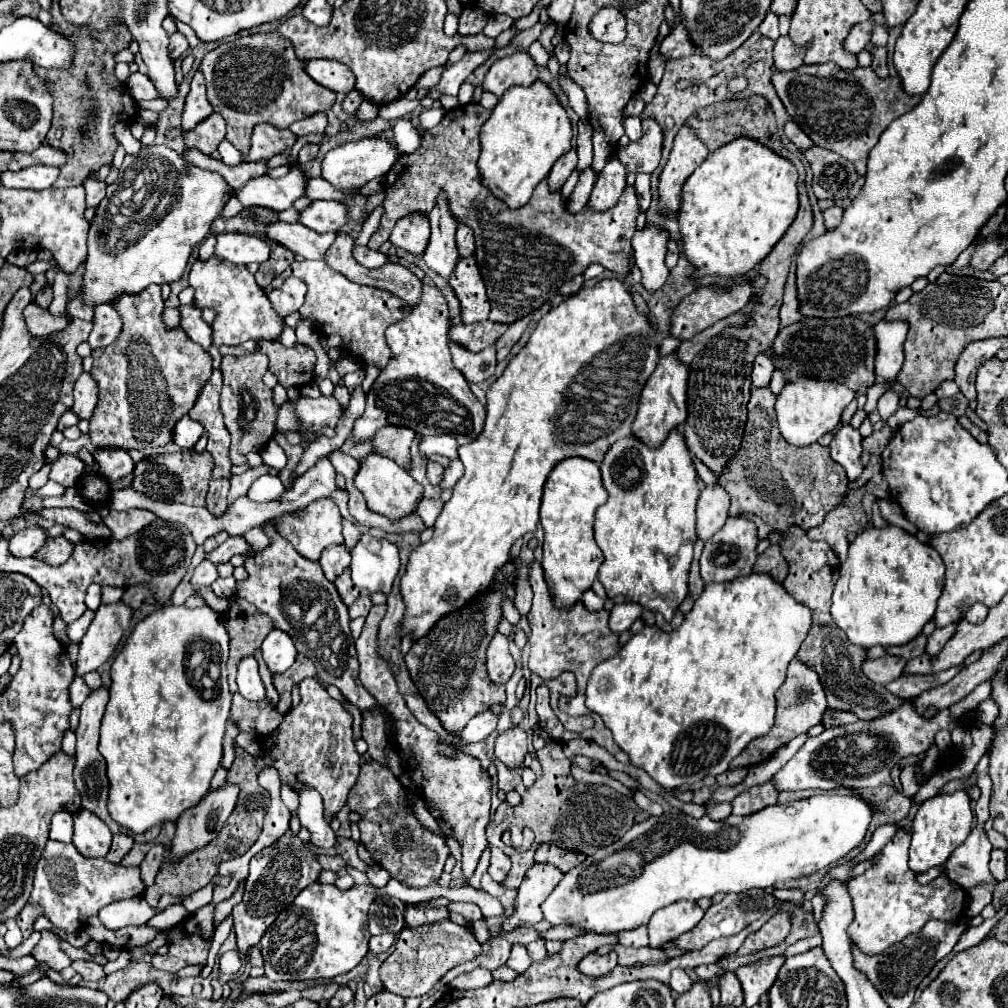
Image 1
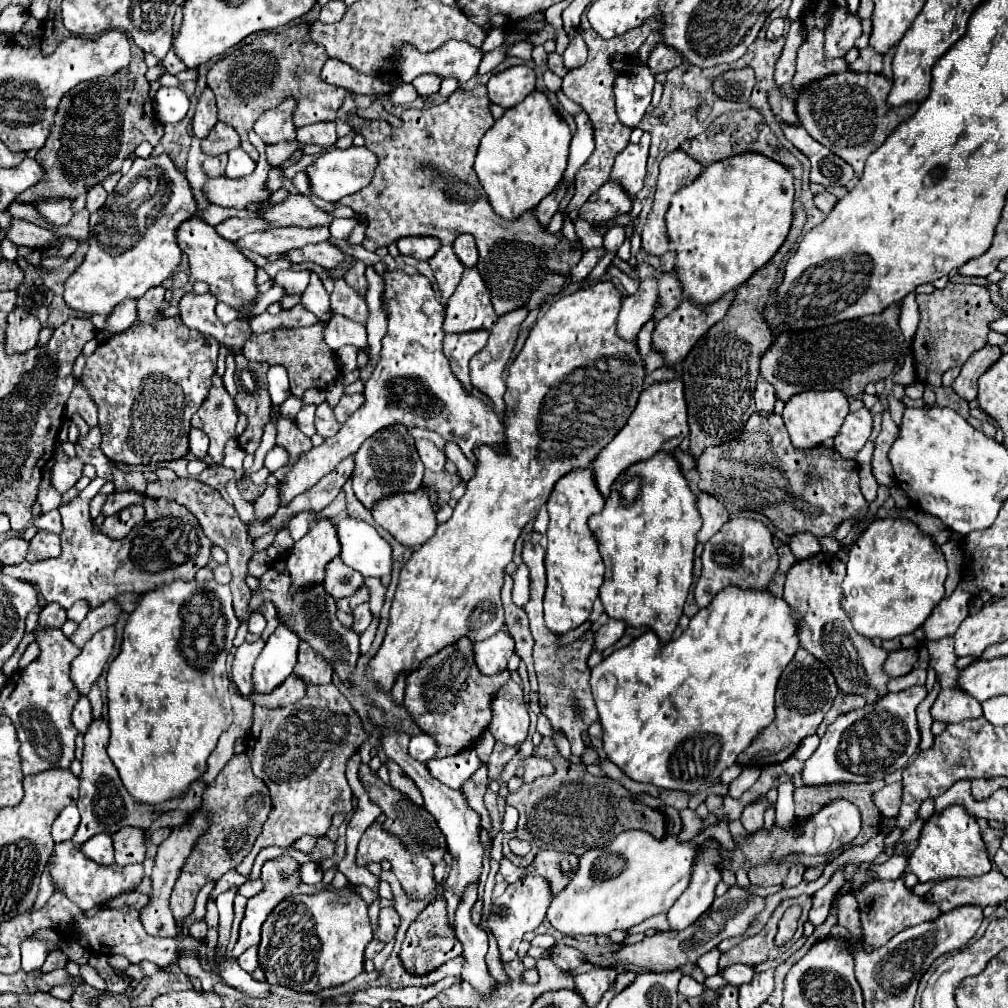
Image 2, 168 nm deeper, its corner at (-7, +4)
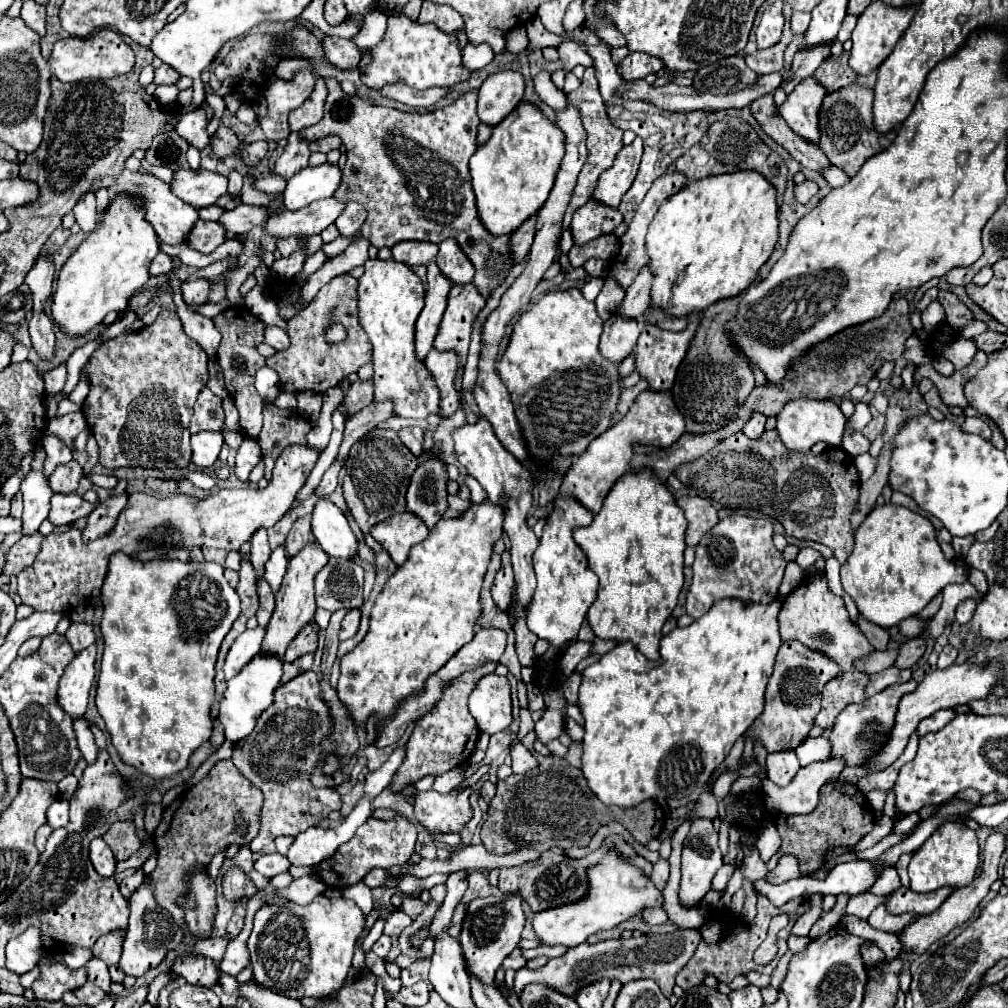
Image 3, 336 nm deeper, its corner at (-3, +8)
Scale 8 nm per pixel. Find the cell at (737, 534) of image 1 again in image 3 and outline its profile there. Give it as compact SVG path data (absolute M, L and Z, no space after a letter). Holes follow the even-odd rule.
M730 515L710 529L696 545L696 561L692 565L694 579L688 591L686 613L692 619L702 617L714 601L738 597L758 603L770 603L778 595L786 561L772 543L772 523L744 515Z

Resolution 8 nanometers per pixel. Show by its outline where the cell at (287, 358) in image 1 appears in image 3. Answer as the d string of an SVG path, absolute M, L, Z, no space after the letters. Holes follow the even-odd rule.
M350 273L334 277L328 285L324 285L324 289L320 289L320 293L304 311L300 311L288 321L290 347L284 351L276 351L272 357L266 359L266 365L278 373L280 387L284 391L324 393L326 389L338 385L344 377L356 373L362 365L372 361L372 345L364 329L360 329L360 321L358 321L356 281L358 279L352 277ZM332 321L340 321L346 327L348 331L346 341L328 343L324 339L324 327Z

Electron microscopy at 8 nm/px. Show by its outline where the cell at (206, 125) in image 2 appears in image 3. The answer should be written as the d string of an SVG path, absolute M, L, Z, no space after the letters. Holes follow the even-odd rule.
M198 107L196 111L184 113L176 125L176 133L180 133L180 137L184 137L190 145L198 147L200 151L210 143L208 131L206 131L208 119L206 119L206 111L202 107Z

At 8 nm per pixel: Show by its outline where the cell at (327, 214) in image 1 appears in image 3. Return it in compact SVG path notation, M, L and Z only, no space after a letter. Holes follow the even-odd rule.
M238 205L234 211L226 211L220 219L220 223L230 231L230 233L248 233L252 227L264 225L268 219L270 209L260 207L260 205Z

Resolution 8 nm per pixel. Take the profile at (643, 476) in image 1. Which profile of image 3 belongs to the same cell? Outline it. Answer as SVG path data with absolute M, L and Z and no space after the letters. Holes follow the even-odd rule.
M624 473L608 493L602 511L594 517L592 525L574 529L576 543L584 549L590 569L600 579L598 597L588 611L588 621L596 637L616 639L620 643L632 641L648 659L660 659L658 647L662 639L662 625L674 611L684 583L682 569L686 527L688 521L684 521L684 511L678 507L670 487L664 481L656 481L652 473L636 473L636 477L628 477L628 473Z

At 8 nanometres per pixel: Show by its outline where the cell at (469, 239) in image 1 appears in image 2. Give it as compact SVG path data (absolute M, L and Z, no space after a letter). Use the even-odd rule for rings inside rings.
M460 235L456 237L456 241L452 243L456 257L460 259L460 263L464 267L474 267L478 263L478 253L476 253L476 241L472 235Z

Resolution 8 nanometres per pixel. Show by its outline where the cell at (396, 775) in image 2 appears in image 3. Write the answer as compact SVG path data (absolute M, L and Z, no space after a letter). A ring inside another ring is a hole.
M464 787L460 795L454 791L448 795L440 795L436 791L416 793L414 819L428 829L458 833L464 827L464 823L468 823L468 819L472 817L472 809L468 803L470 793L470 787Z

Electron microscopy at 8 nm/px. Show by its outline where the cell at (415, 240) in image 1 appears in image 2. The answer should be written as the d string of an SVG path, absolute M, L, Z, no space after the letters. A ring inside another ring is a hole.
M404 237L398 243L402 255L410 255L418 261L428 261L440 249L440 243L434 237Z

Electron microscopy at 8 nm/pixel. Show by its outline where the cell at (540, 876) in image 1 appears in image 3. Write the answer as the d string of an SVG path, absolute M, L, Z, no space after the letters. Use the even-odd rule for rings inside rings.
M512 893L494 905L490 905L490 897L474 899L468 905L468 913L466 913L466 919L462 925L462 933L460 933L460 945L464 949L468 971L472 971L480 981L492 983L496 969L518 945L520 933L526 925L526 915L524 915L522 903L524 901L522 901L520 893Z

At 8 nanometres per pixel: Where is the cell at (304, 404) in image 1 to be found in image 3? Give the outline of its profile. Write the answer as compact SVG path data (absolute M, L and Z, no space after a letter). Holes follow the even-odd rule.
M356 381L350 385L348 393L344 395L344 401L342 405L346 407L346 411L350 415L358 413L360 409L368 407L374 399L374 387L372 387L372 381Z

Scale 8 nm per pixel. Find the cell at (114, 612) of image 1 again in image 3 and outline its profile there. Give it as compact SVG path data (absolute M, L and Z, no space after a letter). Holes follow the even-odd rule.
M96 643L82 649L64 669L64 675L58 685L58 703L72 717L80 717L86 713L90 687L96 677L94 663L96 663Z

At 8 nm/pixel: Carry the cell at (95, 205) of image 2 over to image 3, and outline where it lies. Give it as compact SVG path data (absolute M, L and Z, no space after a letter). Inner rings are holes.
M84 193L84 197L80 197L80 201L74 205L74 215L82 231L90 233L96 227L96 195Z

